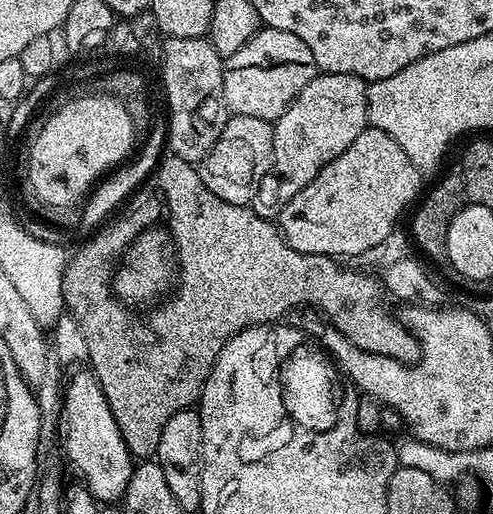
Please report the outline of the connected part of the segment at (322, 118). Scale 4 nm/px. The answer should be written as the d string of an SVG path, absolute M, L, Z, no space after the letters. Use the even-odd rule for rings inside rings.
M317 74L274 121L272 169L266 180L268 189L264 188L254 200L257 214L267 220L279 217L302 186L310 186L317 174L334 162L366 127L369 127L368 84L354 74Z

